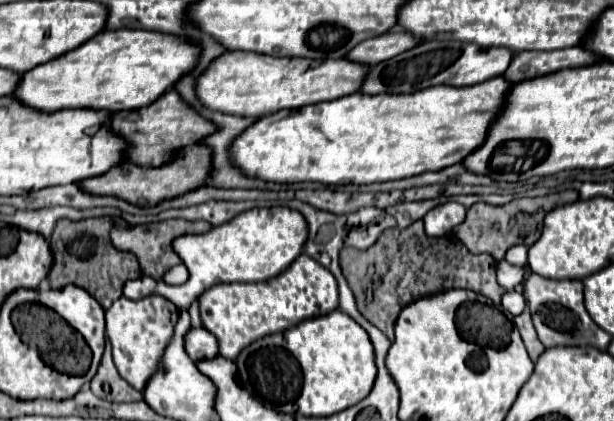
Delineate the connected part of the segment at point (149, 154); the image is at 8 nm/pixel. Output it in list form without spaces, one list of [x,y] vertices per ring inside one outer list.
[[[167,90],[157,102],[145,108],[115,112],[111,118],[111,128],[129,142],[127,158],[139,166],[161,166],[167,158],[171,158],[171,154],[179,154],[179,150],[199,144],[203,138],[217,132],[217,126],[183,102],[177,90]]]

